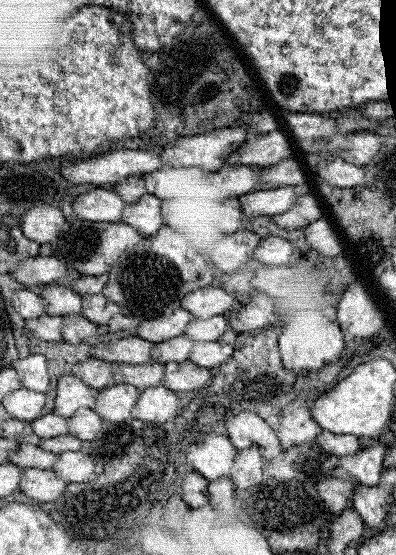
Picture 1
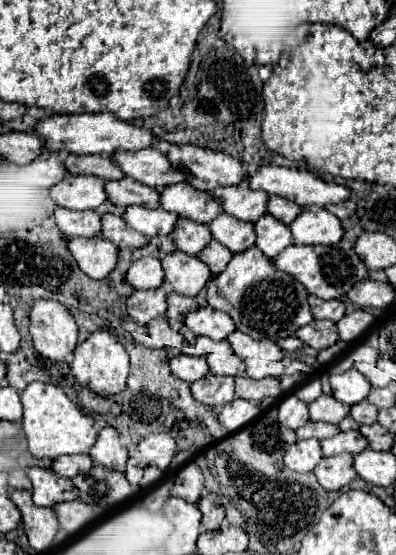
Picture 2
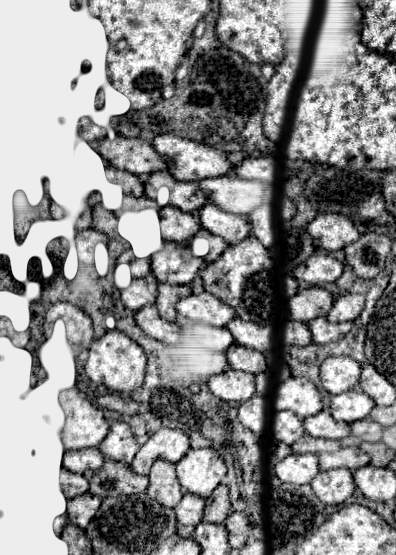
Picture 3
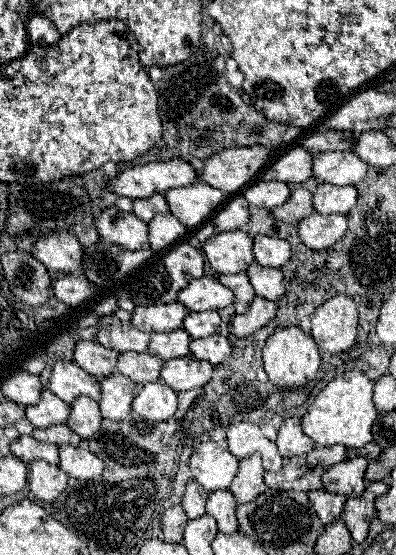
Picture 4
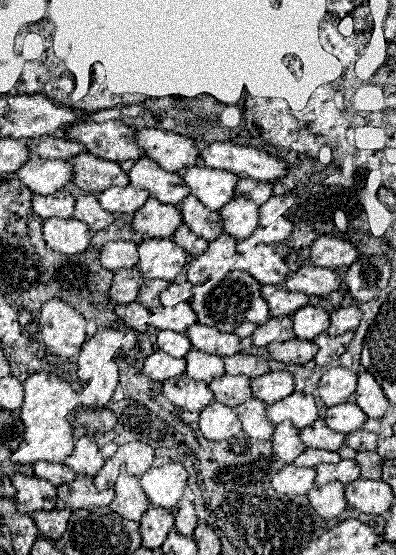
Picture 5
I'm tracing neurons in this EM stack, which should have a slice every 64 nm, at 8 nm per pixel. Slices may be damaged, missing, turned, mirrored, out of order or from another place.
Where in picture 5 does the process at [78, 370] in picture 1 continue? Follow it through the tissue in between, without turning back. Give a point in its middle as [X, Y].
[273, 386]

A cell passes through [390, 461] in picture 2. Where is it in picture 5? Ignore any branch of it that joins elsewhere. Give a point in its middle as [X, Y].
[369, 496]

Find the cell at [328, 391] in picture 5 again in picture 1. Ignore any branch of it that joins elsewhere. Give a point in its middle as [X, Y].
[34, 373]

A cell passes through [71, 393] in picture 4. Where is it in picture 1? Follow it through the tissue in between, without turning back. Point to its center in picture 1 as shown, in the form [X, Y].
[71, 394]

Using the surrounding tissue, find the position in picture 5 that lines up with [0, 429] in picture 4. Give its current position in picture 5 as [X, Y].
[374, 454]

